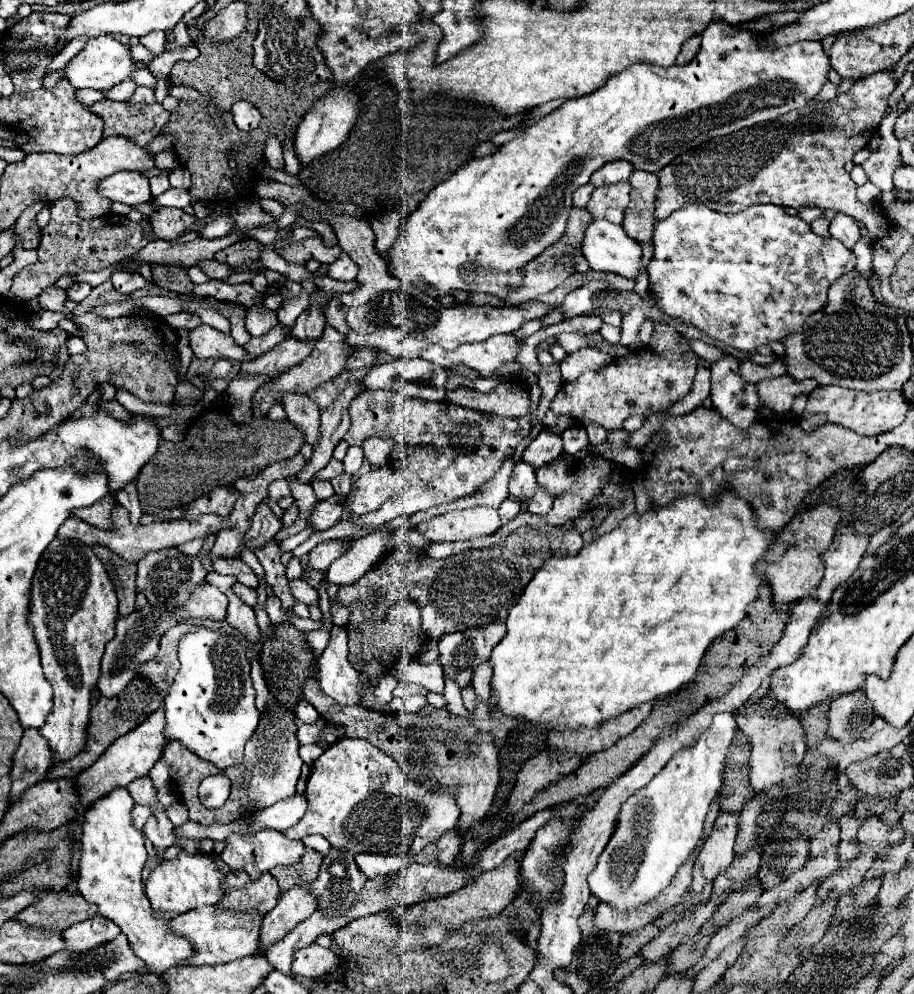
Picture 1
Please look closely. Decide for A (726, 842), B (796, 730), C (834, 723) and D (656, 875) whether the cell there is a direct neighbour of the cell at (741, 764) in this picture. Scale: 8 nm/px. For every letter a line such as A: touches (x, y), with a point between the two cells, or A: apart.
A: touches (730, 811)
B: touches (749, 758)
C: apart
D: touches (724, 760)

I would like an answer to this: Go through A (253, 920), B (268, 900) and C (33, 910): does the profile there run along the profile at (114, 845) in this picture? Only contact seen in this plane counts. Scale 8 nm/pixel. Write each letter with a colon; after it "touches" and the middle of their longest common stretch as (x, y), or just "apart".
A: touches (187, 939)
B: apart
C: touches (87, 899)

